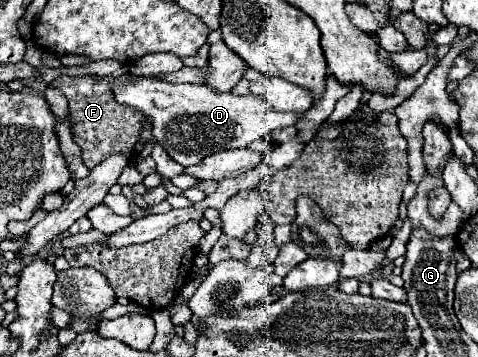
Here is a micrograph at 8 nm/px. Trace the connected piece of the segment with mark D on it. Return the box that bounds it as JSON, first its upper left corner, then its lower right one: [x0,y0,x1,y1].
[107,74,303,166]

